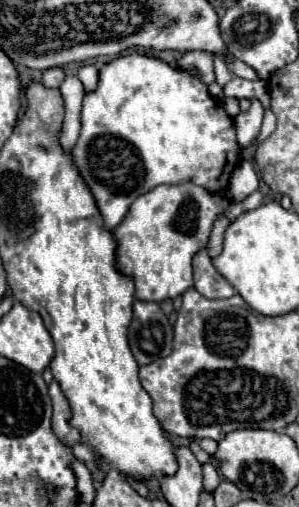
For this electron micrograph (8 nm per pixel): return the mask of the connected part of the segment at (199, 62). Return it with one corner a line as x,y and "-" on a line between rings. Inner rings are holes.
188,51
180,61
178,61
178,67
180,69
190,69
190,67
196,67
198,69
198,77
204,81
204,83
214,83
214,69
212,69
212,61
214,61
214,55
210,51

